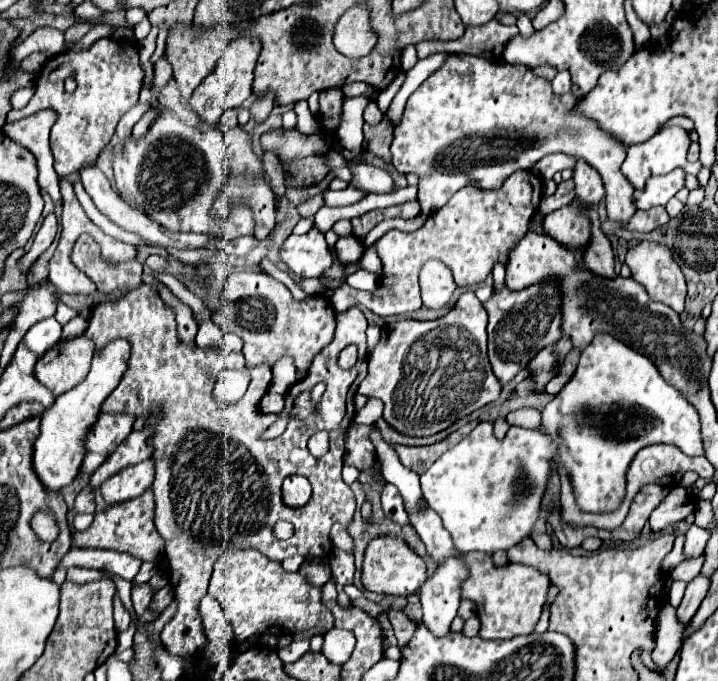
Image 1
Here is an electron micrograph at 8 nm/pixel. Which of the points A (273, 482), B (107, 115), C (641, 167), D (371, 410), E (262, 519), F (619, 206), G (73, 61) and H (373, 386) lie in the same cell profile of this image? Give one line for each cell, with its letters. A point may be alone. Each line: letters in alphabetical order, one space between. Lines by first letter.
A E
B G
C
D
F
H

